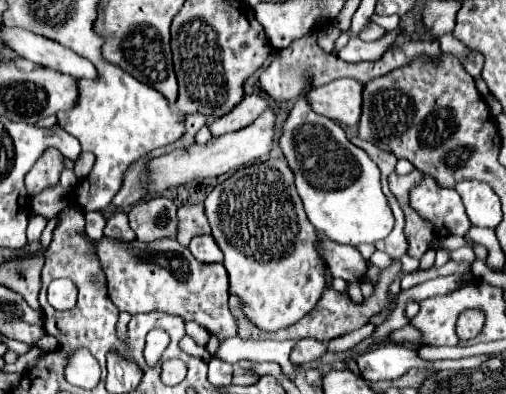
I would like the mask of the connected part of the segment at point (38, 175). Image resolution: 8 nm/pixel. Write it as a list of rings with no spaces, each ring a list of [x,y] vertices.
[[[53,147],[47,148],[24,178],[29,196],[34,197],[45,188],[59,182],[59,176],[64,168],[64,157]]]

